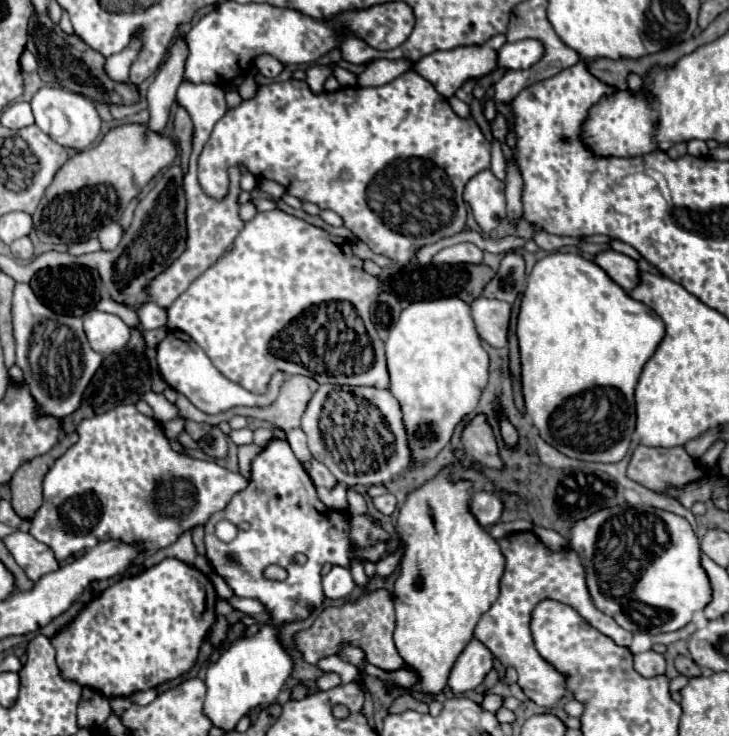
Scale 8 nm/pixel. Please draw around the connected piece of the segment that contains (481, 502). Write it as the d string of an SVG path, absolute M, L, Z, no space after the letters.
M481 491L471 497L471 513L475 515L481 527L495 525L503 513L503 503L495 493Z

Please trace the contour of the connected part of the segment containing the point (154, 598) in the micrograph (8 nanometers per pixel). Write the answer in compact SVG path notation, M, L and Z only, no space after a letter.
M167 557L161 563L143 569L139 575L123 577L87 603L69 625L49 637L57 651L59 673L63 679L99 691L107 699L131 697L137 691L147 691L179 679L197 663L199 649L215 623L215 601L217 593L207 575L175 557Z

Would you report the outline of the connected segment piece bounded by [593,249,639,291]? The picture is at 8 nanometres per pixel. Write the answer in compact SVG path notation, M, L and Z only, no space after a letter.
M613 249L597 253L593 263L599 265L625 291L631 291L637 285L637 281L639 281L637 263L631 257L621 255L621 253L613 251Z

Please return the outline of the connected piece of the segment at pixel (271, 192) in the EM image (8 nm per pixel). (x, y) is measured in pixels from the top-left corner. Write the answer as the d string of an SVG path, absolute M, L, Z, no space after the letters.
M261 179L256 187L274 199L281 199L285 189L274 181Z

